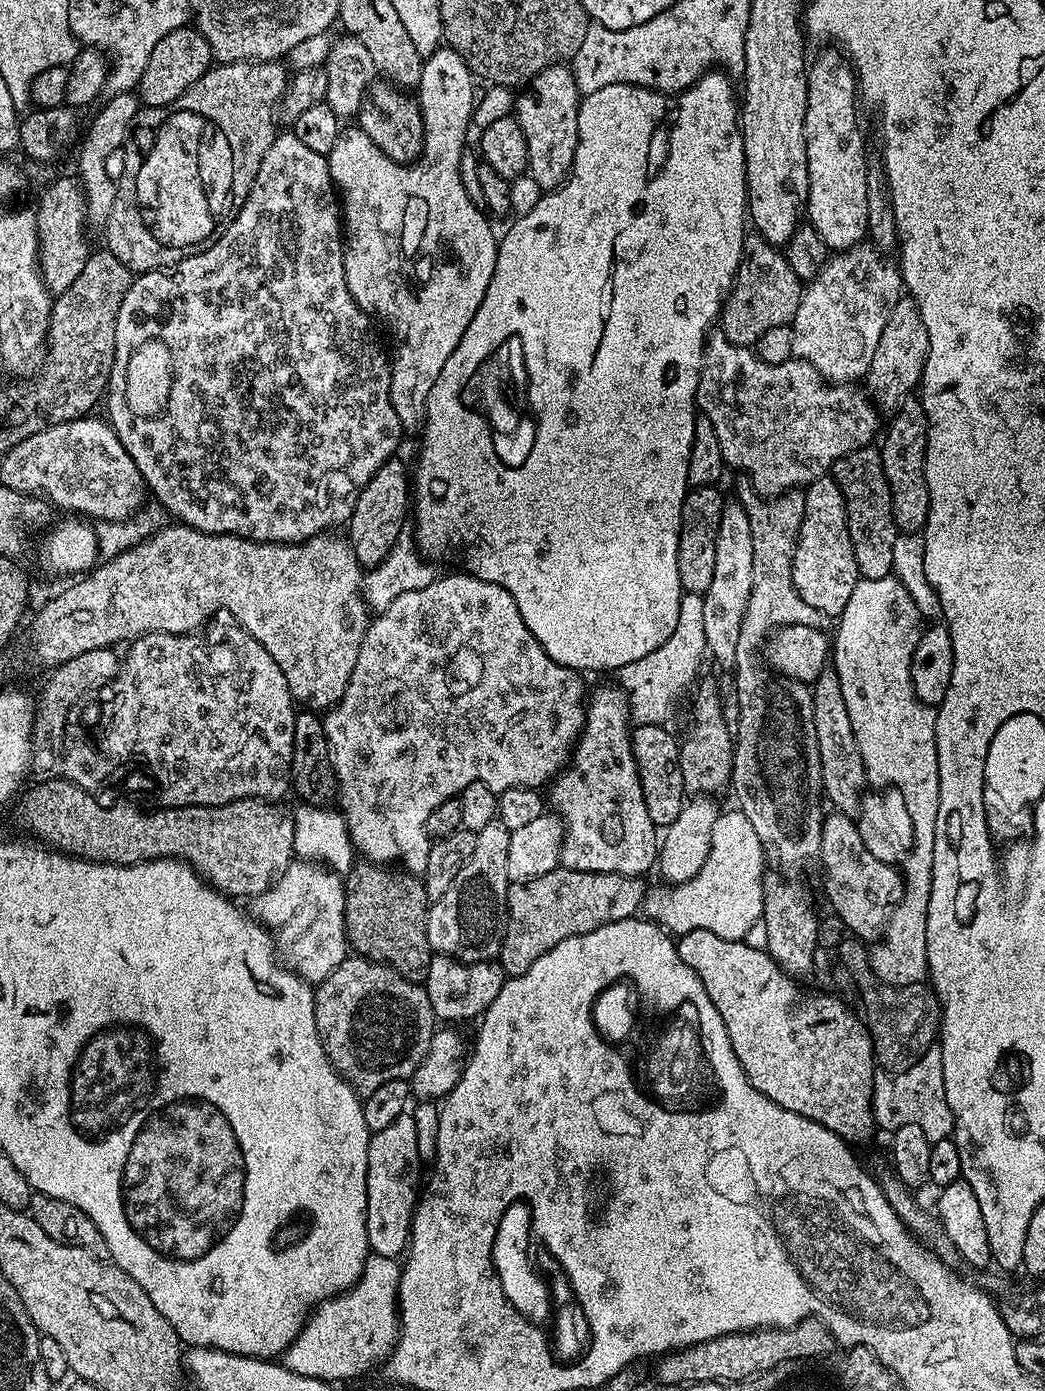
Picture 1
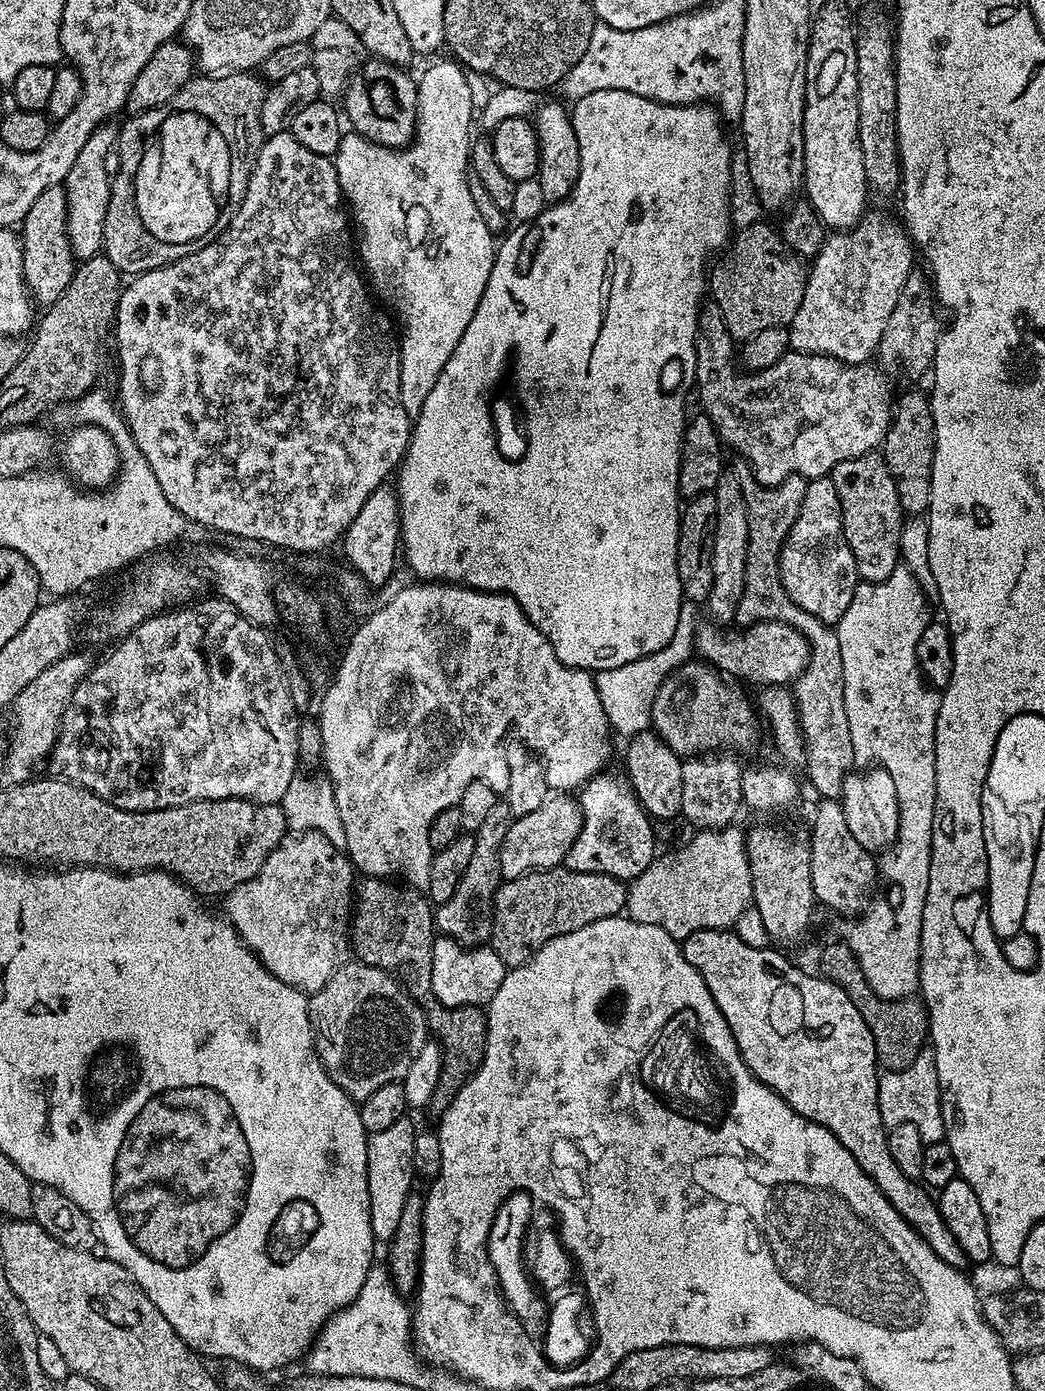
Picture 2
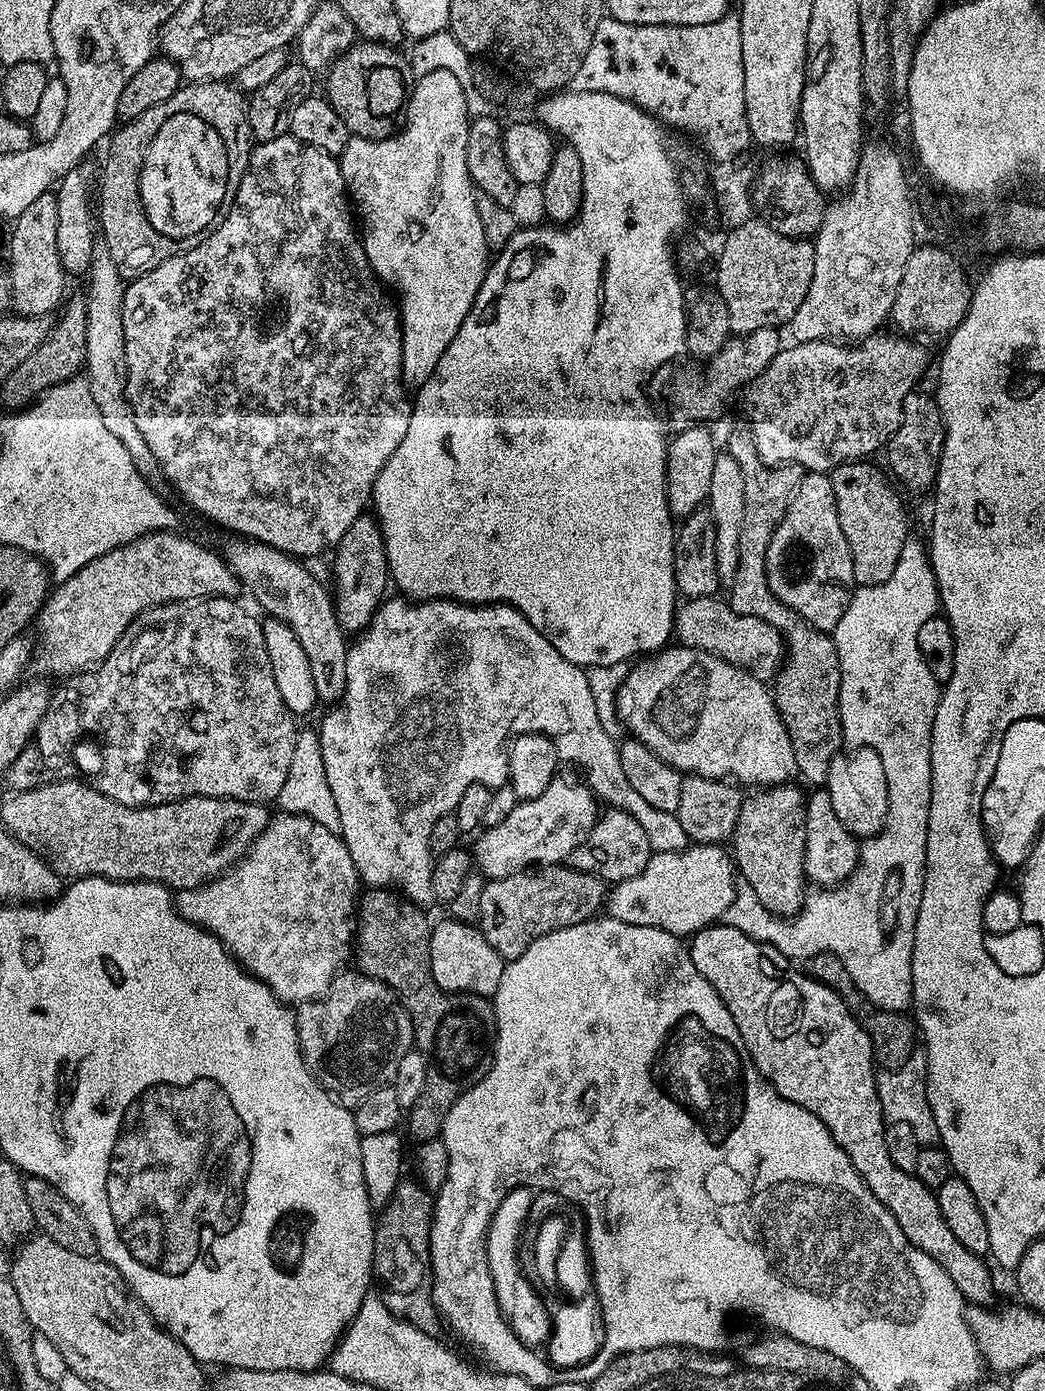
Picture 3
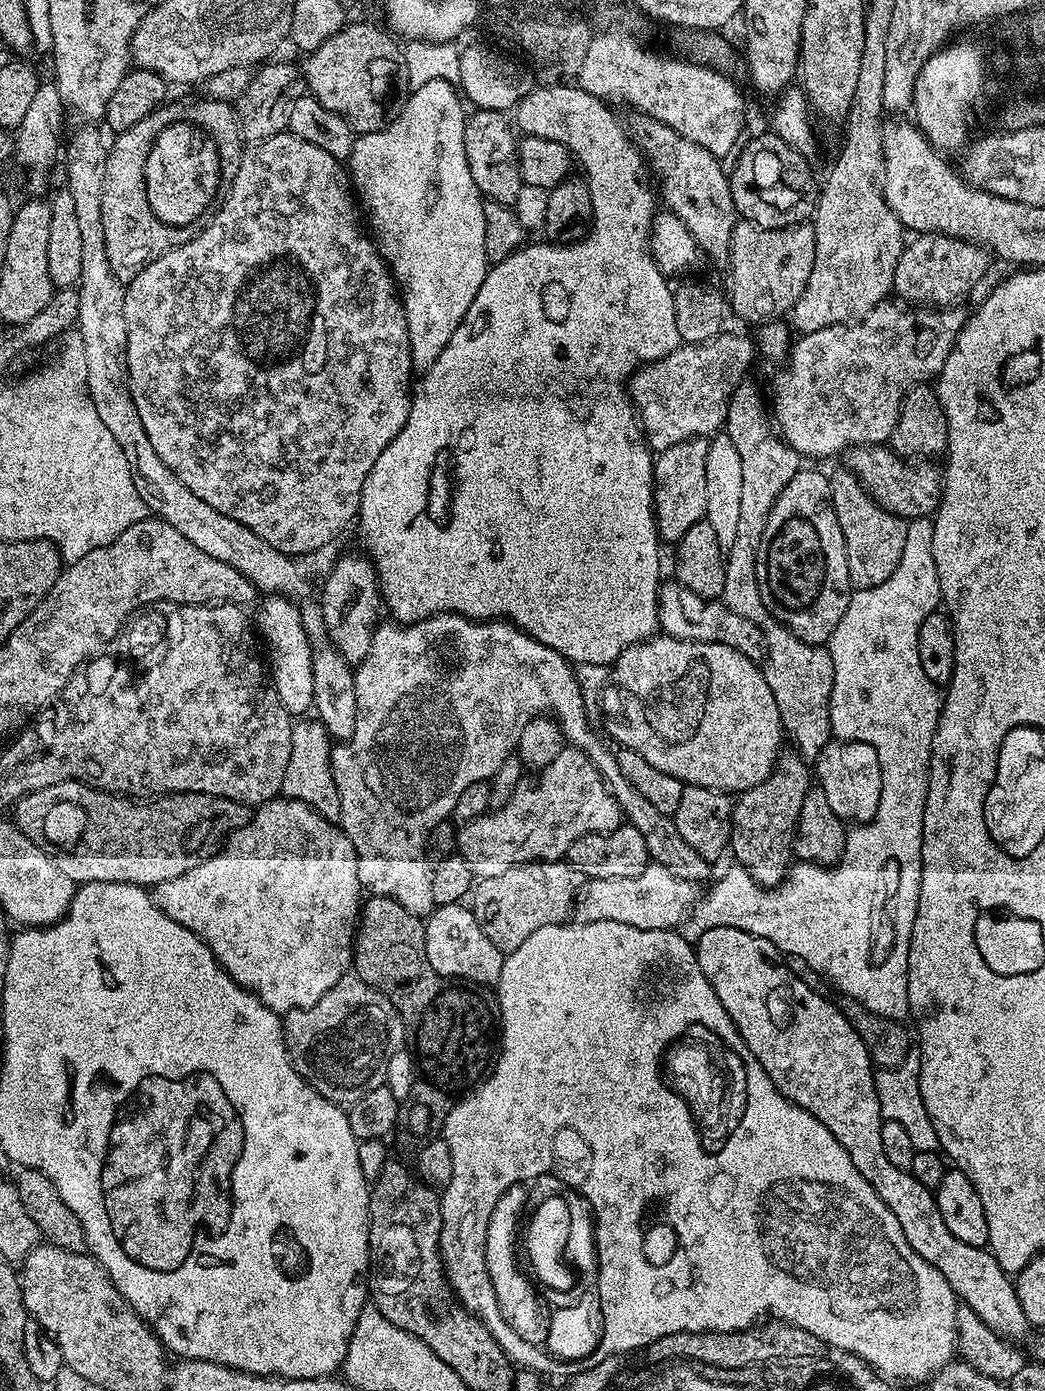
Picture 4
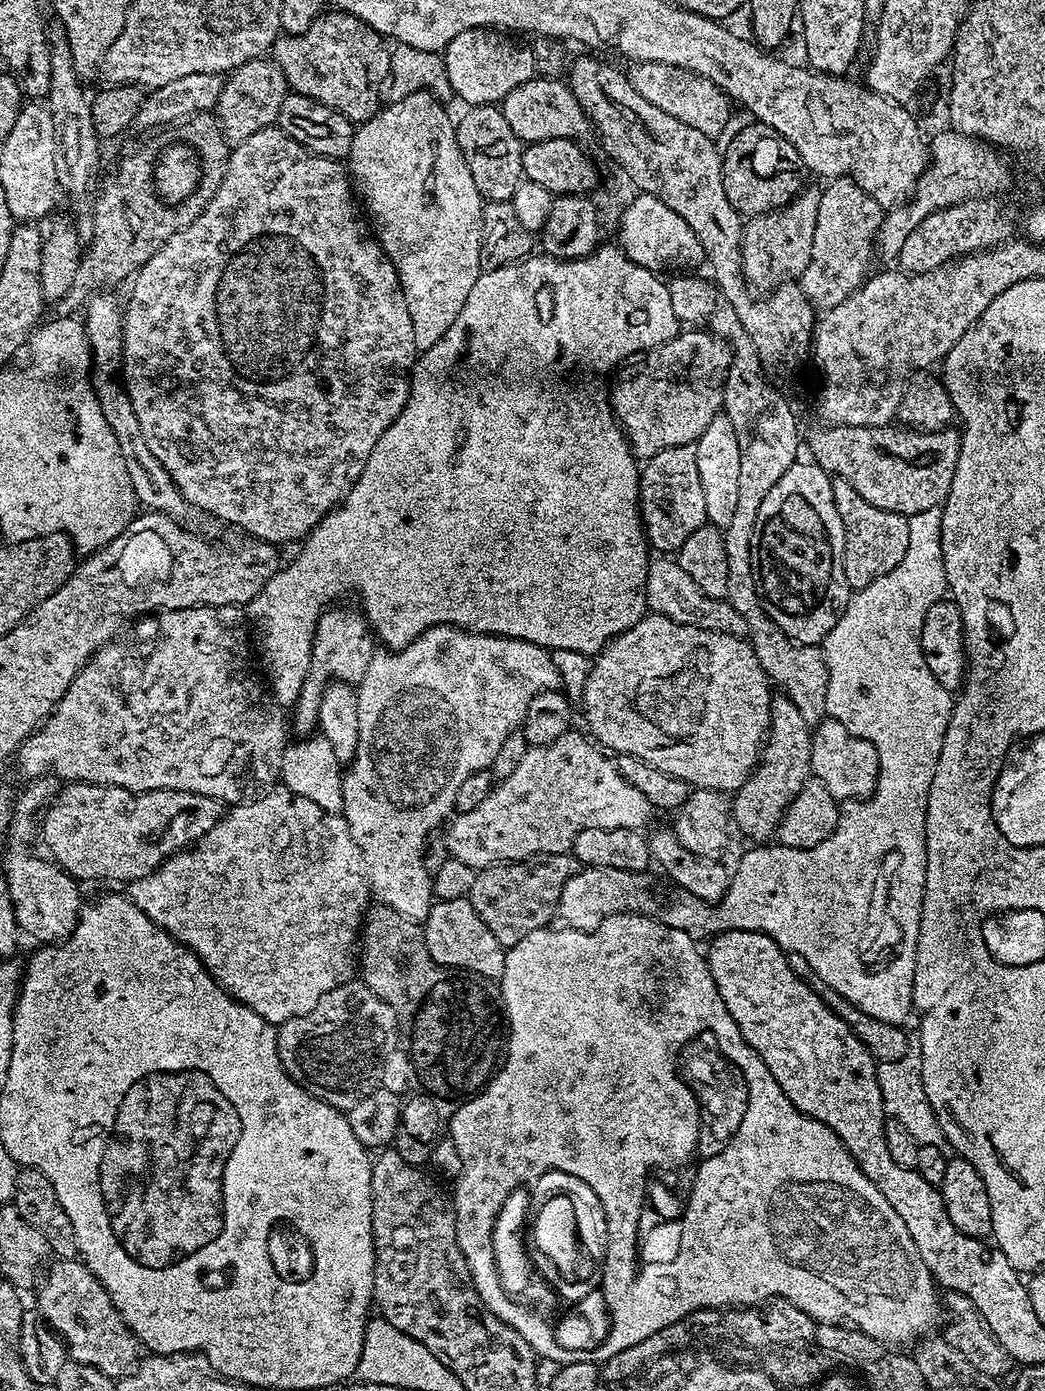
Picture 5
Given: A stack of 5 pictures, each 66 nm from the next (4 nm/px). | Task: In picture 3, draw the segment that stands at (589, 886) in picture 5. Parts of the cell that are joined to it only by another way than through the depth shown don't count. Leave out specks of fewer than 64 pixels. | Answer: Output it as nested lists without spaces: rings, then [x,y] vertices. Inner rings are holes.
[[[693,843],[691,846],[685,848],[683,852],[653,852],[642,871],[640,871],[634,878],[626,878],[625,880],[619,881],[619,883],[613,887],[616,889],[614,889],[613,892],[611,889],[611,891],[607,893],[606,912],[611,919],[617,920],[618,922],[630,922],[630,926],[654,926],[655,928],[666,930],[672,936],[688,938],[693,934],[700,932],[702,929],[717,923],[717,921],[723,917],[724,912],[730,906],[730,902],[737,899],[738,885],[736,886],[736,880],[738,884],[738,876],[734,871],[734,861],[731,855],[729,855],[721,845]]]

